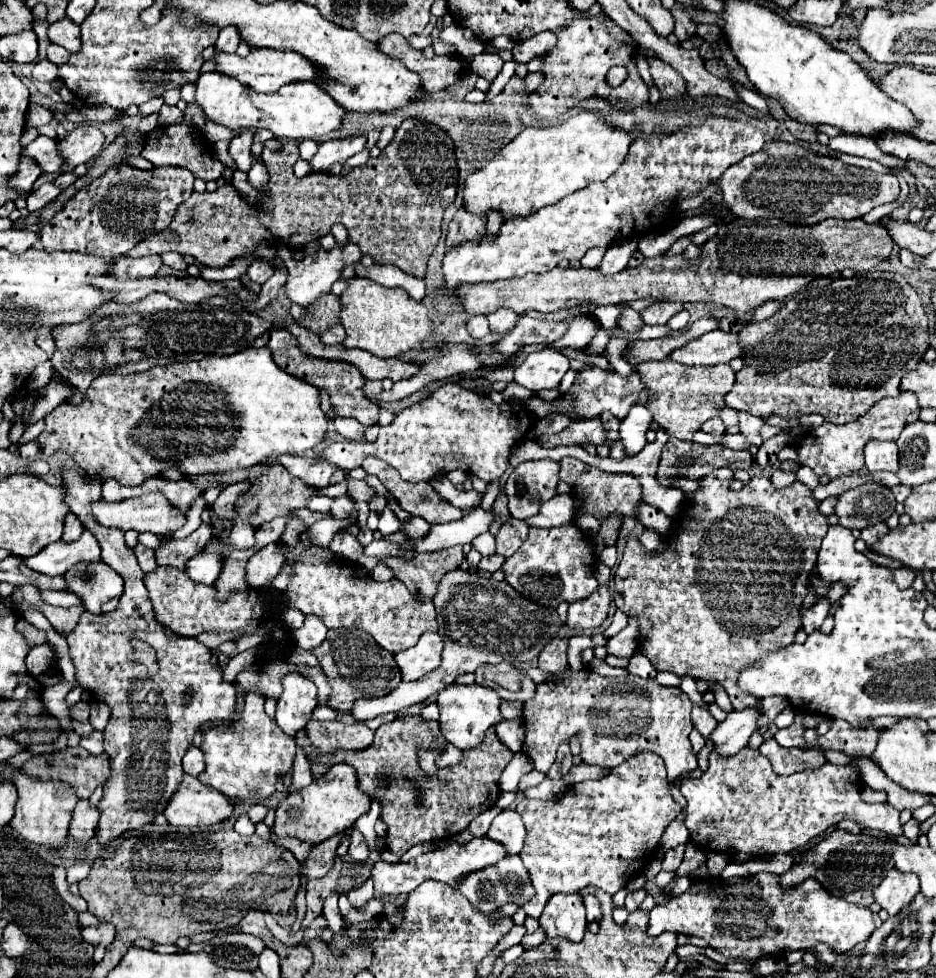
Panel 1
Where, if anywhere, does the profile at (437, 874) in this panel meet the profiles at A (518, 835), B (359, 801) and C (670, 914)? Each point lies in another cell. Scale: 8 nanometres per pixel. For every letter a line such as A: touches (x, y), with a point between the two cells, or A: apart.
A: touches (498, 843)
B: apart
C: apart

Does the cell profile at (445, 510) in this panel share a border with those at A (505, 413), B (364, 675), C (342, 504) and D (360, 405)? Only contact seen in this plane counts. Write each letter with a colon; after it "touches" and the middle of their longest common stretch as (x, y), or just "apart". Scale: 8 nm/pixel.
A: touches (394, 469)
B: apart
C: apart
D: apart

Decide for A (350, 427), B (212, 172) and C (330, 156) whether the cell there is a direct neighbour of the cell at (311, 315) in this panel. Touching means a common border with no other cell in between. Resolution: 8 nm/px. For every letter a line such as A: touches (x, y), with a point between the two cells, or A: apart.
A: apart
B: apart
C: apart

